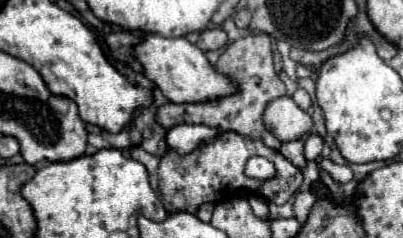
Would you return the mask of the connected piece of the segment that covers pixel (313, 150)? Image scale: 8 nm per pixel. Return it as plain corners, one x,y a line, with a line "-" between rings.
308,135
306,137
306,151
304,151
306,159
314,161
320,155
320,151
322,151
322,139
318,135

